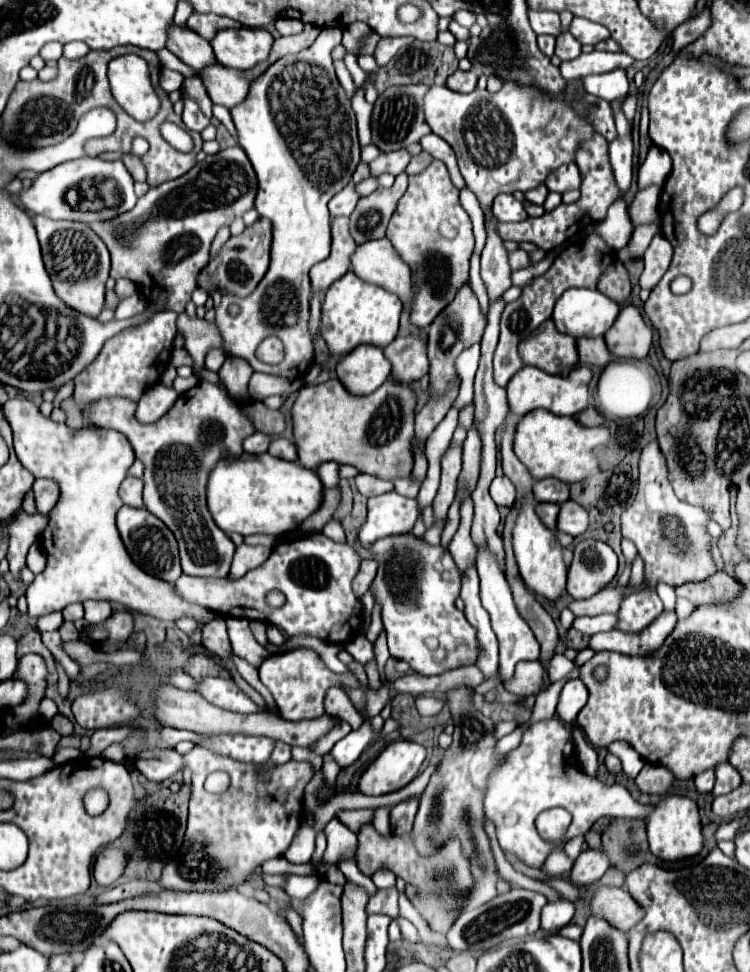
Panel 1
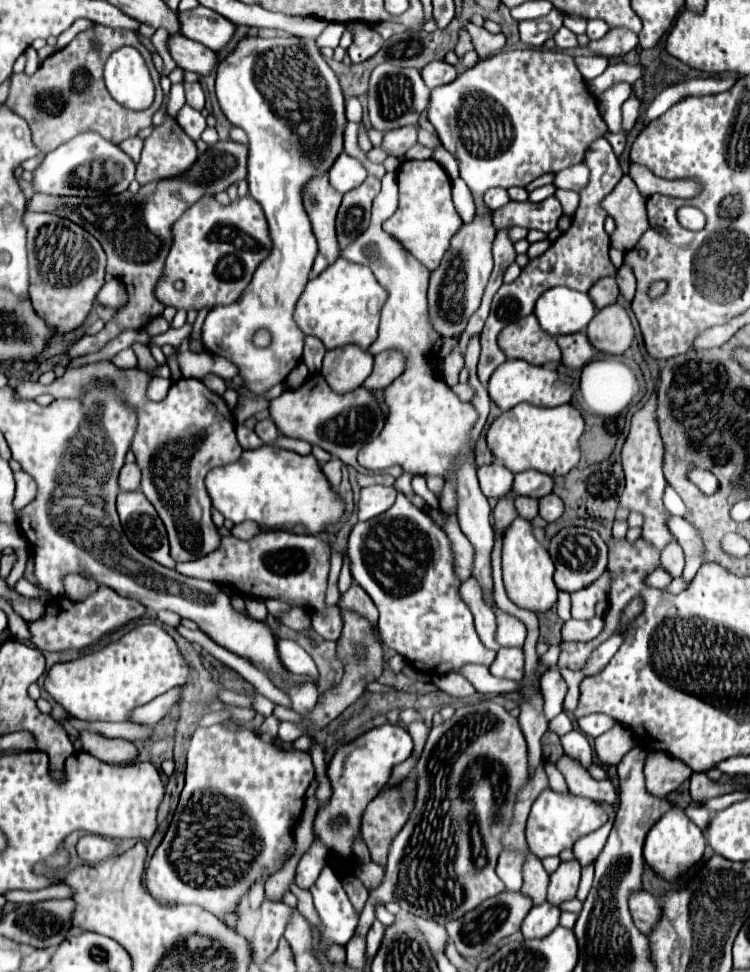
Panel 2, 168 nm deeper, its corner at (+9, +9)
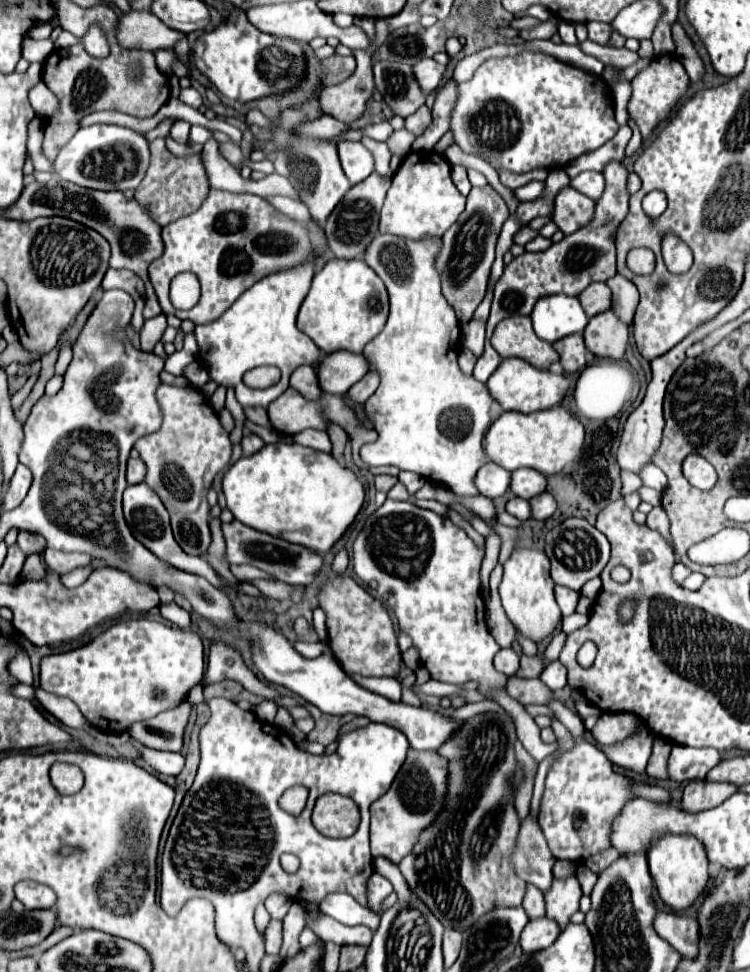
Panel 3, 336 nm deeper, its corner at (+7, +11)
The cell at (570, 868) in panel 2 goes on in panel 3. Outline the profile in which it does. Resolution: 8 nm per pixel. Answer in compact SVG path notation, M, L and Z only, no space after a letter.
M575 874L553 880L549 892L545 892L545 904L547 904L547 916L557 920L561 928L569 924L569 916L579 910L579 898L581 898L581 886Z

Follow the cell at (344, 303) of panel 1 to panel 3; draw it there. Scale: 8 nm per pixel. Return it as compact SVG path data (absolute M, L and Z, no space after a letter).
M331 258L313 276L311 290L305 296L297 316L297 328L307 334L325 354L337 350L361 354L365 344L383 330L387 314L389 300L381 278L363 260Z

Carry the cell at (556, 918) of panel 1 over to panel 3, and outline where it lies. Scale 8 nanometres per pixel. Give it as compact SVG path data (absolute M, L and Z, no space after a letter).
M547 916L537 918L537 920L529 920L529 924L521 932L521 948L525 952L543 950L555 942L559 932L561 932L559 924L555 920L549 920Z

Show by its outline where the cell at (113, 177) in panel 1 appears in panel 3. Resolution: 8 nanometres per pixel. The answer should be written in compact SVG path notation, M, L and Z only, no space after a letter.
M93 124L79 128L77 134L61 148L53 162L53 172L77 186L91 190L129 190L137 188L149 166L149 144L135 130L113 126L113 124Z

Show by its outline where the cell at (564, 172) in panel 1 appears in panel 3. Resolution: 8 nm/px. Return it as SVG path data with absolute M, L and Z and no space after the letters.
M581 172L579 176L571 178L569 184L593 200L597 200L605 188L605 180L601 172Z

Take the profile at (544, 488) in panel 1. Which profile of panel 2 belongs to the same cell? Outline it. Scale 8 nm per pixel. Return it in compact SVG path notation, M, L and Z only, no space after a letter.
M535 470L519 472L519 474L515 474L513 490L519 496L529 496L529 498L537 498L539 500L539 498L551 494L553 478L543 474L543 472L535 472Z

